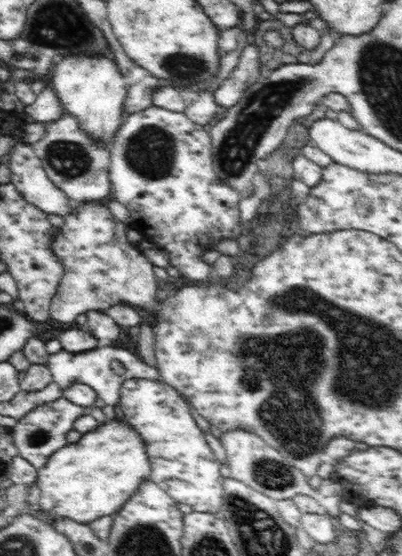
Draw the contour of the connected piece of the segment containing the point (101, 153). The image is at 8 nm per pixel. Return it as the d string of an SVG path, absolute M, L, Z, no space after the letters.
M67 113L60 119L43 123L43 127L43 137L31 145L49 180L69 198L80 202L101 202L104 198L110 197L110 144L103 146L96 143L77 125L76 118Z

